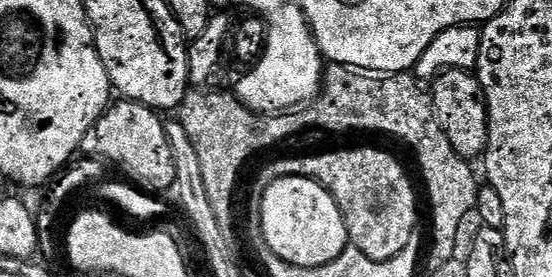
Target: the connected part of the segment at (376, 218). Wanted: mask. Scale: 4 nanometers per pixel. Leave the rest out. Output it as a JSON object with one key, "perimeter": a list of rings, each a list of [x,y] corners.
{"perimeter":[[[346,148],[343,152],[312,156],[308,161],[286,156],[283,160],[272,161],[259,174],[259,189],[264,190],[285,176],[299,175],[314,180],[330,191],[330,197],[346,219],[350,244],[364,250],[368,258],[396,258],[396,254],[400,254],[400,250],[404,250],[404,246],[408,246],[410,239],[416,235],[417,228],[414,227],[418,224],[418,200],[396,157],[378,148]]]}

